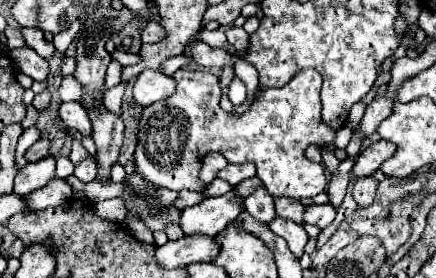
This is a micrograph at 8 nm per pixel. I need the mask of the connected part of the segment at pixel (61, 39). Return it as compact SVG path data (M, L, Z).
M77 19L77 21L73 21L73 23L71 23L71 27L69 27L67 31L61 31L61 33L57 33L57 35L55 35L53 45L55 45L55 49L57 49L57 51L61 51L61 53L65 53L65 51L67 51L69 43L75 39L75 35L77 35L77 31L79 31L79 25L81 25L81 21Z

